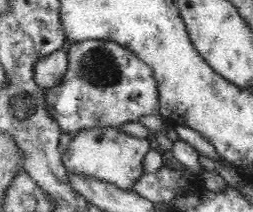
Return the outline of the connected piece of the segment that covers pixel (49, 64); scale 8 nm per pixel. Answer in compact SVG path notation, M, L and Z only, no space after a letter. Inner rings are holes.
M66 48L53 52L51 55L40 57L34 65L34 78L43 89L53 89L55 85L61 85L63 76L68 72L68 57Z

